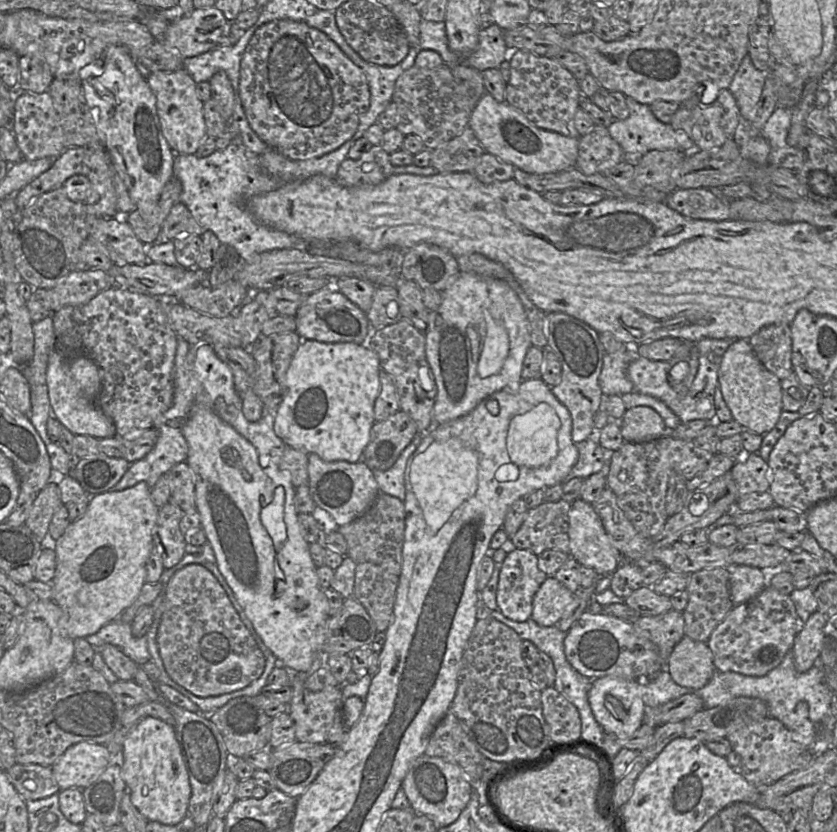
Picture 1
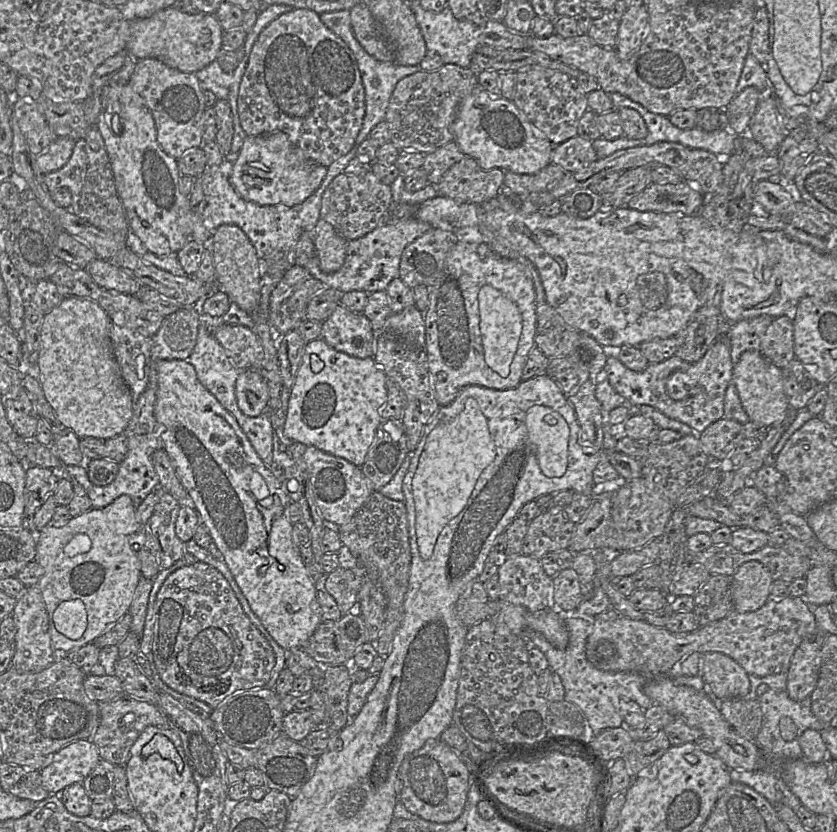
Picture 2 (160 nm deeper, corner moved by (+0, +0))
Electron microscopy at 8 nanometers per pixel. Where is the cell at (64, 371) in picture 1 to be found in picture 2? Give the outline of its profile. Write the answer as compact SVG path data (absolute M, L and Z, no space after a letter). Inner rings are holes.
M65 297L43 317L38 380L57 419L79 439L119 436L133 415L134 401L114 357L110 327L105 310L83 297Z

